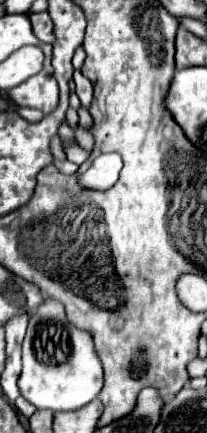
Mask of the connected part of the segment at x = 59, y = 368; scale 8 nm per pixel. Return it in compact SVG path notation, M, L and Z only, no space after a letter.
M46 298L30 318L22 344L22 374L18 388L22 396L40 410L78 410L92 402L102 388L102 364L94 352L92 336L72 326L60 302Z

